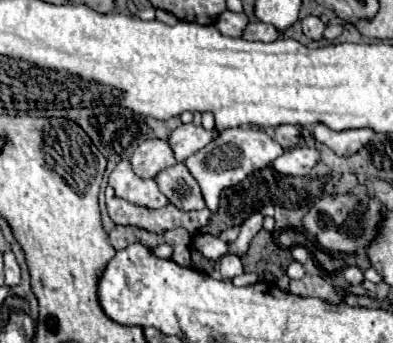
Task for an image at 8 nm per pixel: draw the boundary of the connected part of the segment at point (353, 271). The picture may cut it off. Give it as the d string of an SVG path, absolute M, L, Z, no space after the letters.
M347 267L347 269L343 269L343 277L345 277L345 281L349 285L361 285L363 279L365 279L363 271L359 267Z

